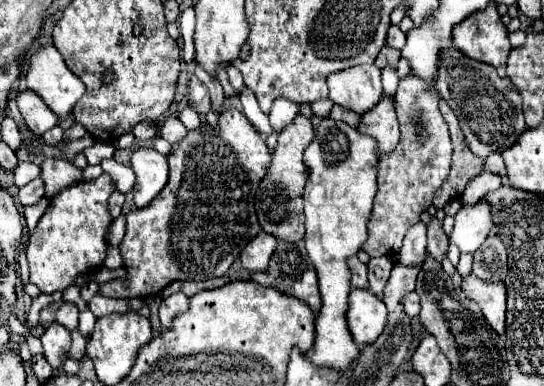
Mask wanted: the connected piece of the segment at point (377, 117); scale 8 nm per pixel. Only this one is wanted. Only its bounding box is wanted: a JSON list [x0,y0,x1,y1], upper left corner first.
[357,97,399,157]

